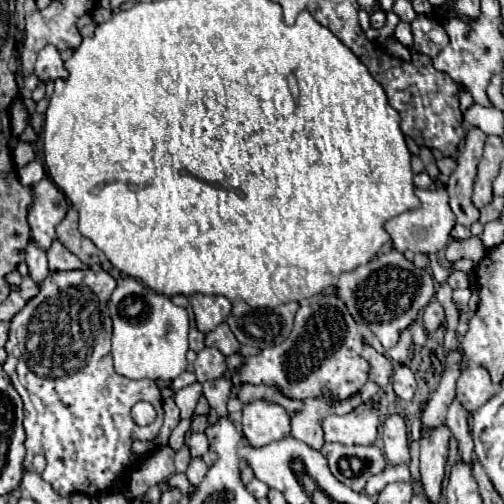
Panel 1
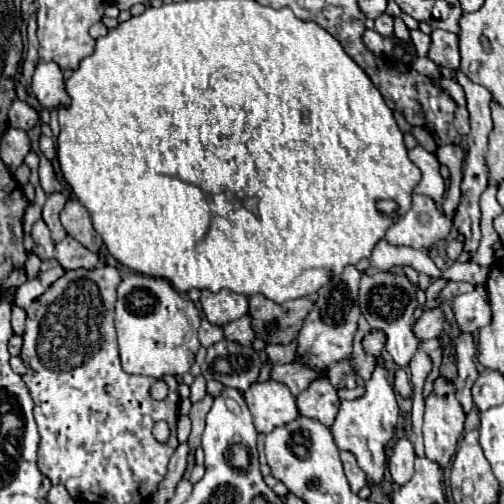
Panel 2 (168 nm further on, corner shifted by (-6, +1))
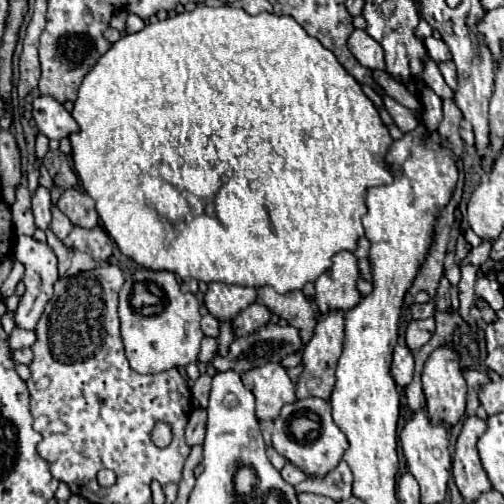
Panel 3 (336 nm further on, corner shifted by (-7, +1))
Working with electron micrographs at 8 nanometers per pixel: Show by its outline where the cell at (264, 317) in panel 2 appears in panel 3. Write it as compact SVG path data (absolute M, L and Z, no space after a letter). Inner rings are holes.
M259 287L257 289L257 303L265 305L279 319L285 319L289 325L299 329L303 345L309 343L313 329L315 329L317 309L311 305L311 301L301 291L291 291L291 293L279 295L271 287Z

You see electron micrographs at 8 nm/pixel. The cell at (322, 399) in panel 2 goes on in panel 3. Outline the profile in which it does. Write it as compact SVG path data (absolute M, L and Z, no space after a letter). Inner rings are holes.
M341 313L319 315L313 337L311 337L311 341L305 347L305 353L303 353L305 369L303 369L299 381L296 383L297 399L319 397L319 399L329 401L331 391L335 387L335 365L337 365L341 351L343 351L343 317L341 317Z

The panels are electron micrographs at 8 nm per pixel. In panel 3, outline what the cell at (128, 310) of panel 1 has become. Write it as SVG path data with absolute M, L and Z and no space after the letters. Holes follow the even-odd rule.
M135 271L119 291L119 319L125 355L133 371L159 373L197 361L203 339L199 303L195 295L181 293L177 277L171 271Z

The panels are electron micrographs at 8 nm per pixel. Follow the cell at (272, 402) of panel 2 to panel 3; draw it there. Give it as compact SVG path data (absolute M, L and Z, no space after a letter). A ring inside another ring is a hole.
M267 363L247 371L243 383L255 395L259 421L275 421L283 405L297 401L295 385L279 363Z

